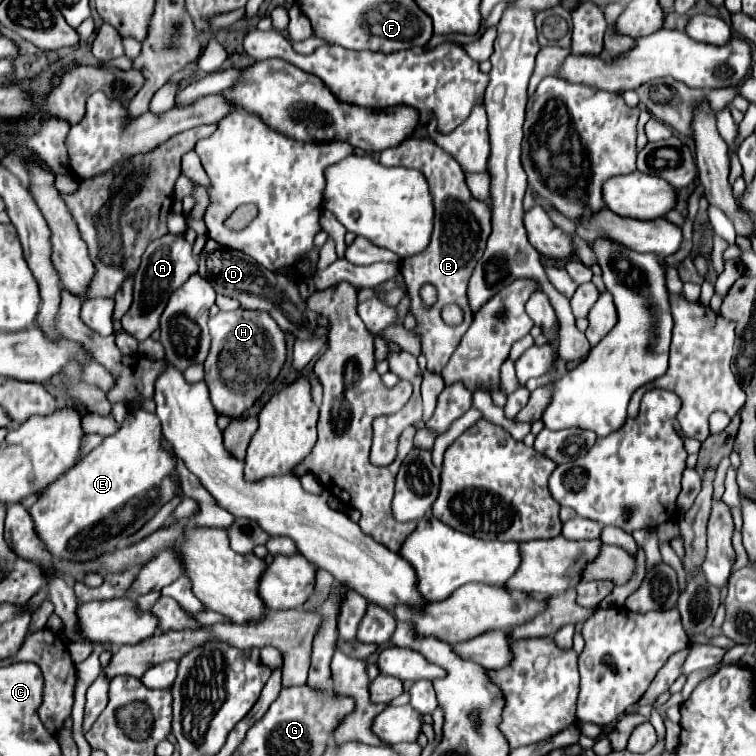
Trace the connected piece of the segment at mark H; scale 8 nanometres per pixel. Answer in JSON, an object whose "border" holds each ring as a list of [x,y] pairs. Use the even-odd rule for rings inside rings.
{"border":[[[232,310],[218,312],[208,322],[212,346],[204,362],[206,384],[210,400],[220,416],[242,416],[262,396],[266,386],[278,376],[286,362],[286,340],[282,328],[268,312],[260,310]]]}

